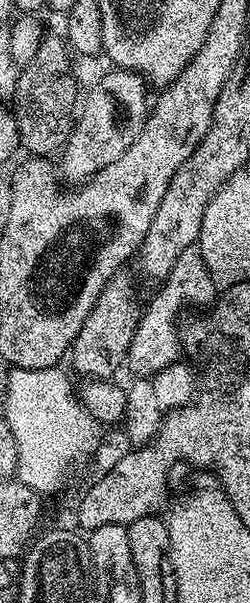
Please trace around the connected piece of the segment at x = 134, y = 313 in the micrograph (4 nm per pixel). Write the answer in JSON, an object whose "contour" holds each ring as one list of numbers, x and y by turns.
{"contour":[[116,274,108,281,106,288,102,288,94,308,90,308,90,316,86,316,82,324,82,332,78,332,72,342,70,359,72,358,73,368,81,374,81,379,111,379,112,373,128,361,128,350,131,348,142,313,142,301,140,302,126,274]]}

